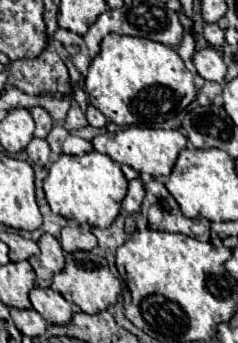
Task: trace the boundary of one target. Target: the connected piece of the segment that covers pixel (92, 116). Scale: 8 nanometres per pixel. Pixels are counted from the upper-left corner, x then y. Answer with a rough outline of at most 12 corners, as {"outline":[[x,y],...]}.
{"outline":[[93,105],[87,109],[91,127],[105,127],[109,123],[101,111]]}

